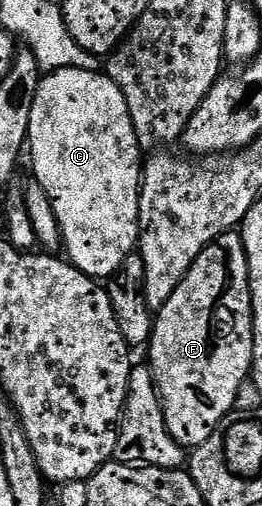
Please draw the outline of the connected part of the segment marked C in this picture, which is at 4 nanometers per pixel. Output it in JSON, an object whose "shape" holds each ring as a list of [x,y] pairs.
{"shape":[[[79,71],[48,73],[42,78],[41,93],[44,98],[75,98],[67,102],[47,101],[43,105],[44,98],[35,97],[35,112],[29,115],[27,145],[31,165],[35,168],[34,180],[49,195],[59,230],[63,232],[66,260],[76,265],[86,277],[110,279],[123,268],[141,241],[141,173],[138,168],[135,170],[141,146],[129,115],[129,103],[120,99],[123,96],[121,87],[111,85],[109,91],[112,94],[95,93],[95,85],[91,82],[94,80],[83,80],[84,74]]]}

